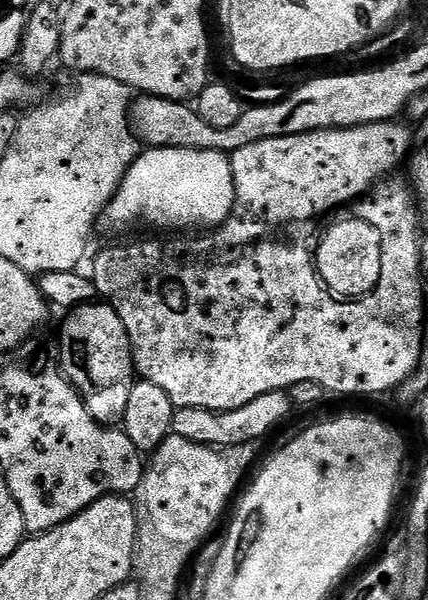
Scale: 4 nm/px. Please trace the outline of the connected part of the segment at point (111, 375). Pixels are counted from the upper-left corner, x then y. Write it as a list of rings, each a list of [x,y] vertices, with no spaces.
[[[93,303],[80,305],[65,317],[68,318],[60,329],[60,353],[58,349],[58,360],[65,377],[78,390],[86,411],[90,411],[99,425],[112,427],[123,422],[126,403],[130,400],[130,391],[138,380],[138,374],[132,358],[130,335],[126,335],[126,327],[122,319],[118,319],[118,311],[114,311],[114,307],[107,303]]]

